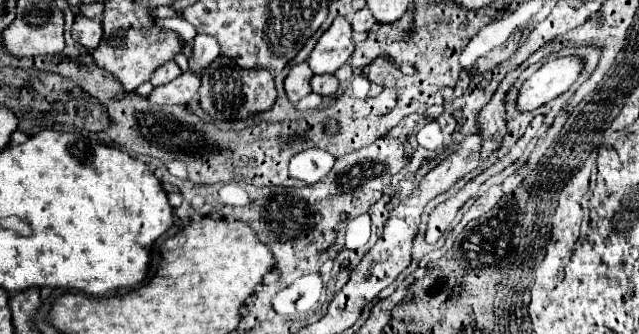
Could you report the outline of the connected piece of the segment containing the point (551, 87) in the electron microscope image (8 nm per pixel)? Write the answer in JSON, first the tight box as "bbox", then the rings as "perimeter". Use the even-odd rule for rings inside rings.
{"bbox":[518,57,584,111],"perimeter":[[[558,57],[544,63],[520,89],[518,107],[522,111],[532,111],[572,87],[572,83],[584,71],[582,57]]]}

